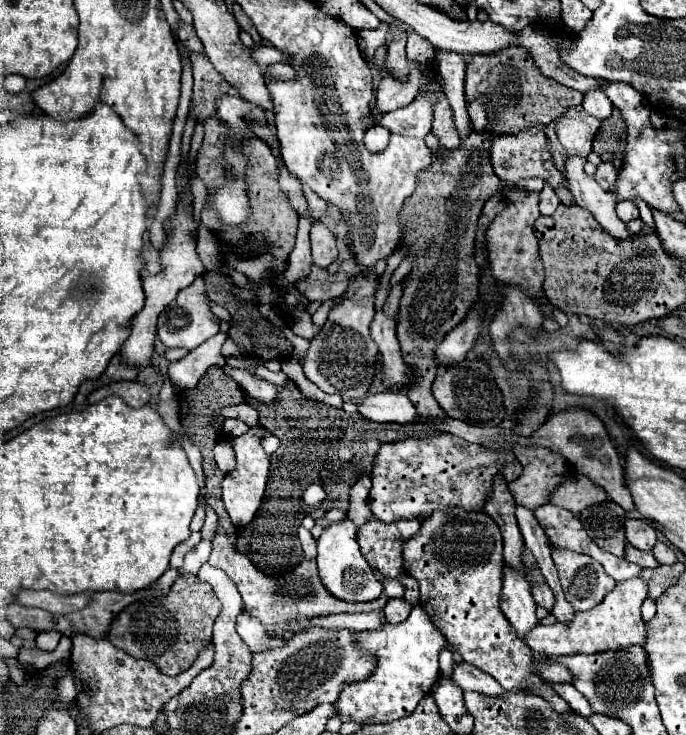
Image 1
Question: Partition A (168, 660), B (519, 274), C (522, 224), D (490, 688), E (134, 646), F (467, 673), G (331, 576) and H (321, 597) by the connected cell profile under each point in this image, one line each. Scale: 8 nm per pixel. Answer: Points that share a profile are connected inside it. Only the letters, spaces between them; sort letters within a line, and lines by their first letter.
A E
B C
D F
G
H

